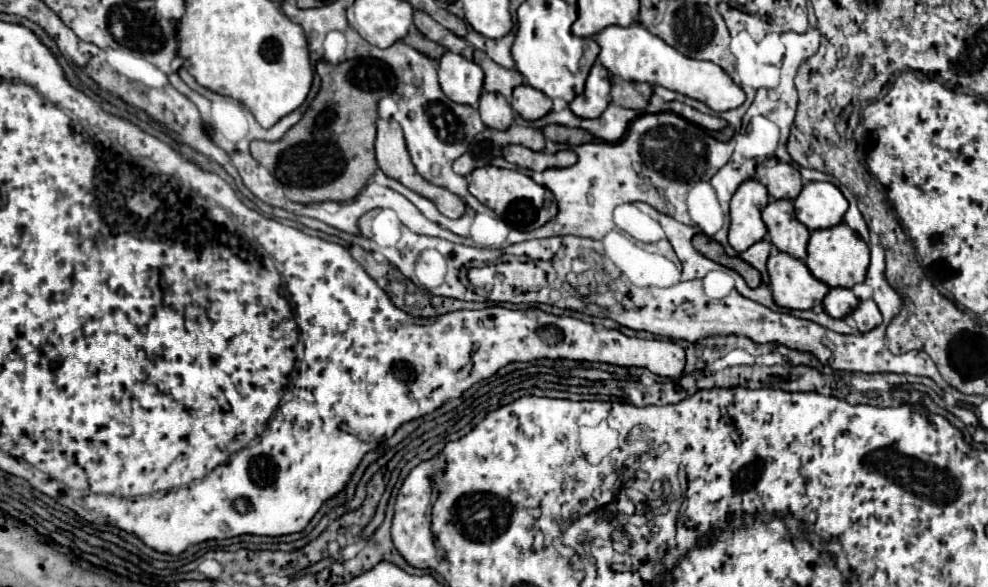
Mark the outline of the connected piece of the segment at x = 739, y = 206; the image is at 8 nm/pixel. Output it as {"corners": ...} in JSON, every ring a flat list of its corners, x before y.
{"corners":[[751,178,737,188,731,198,731,226,729,226,729,244,733,250,743,252,755,242,763,240,767,228,761,220,761,210,769,204,767,188]]}

